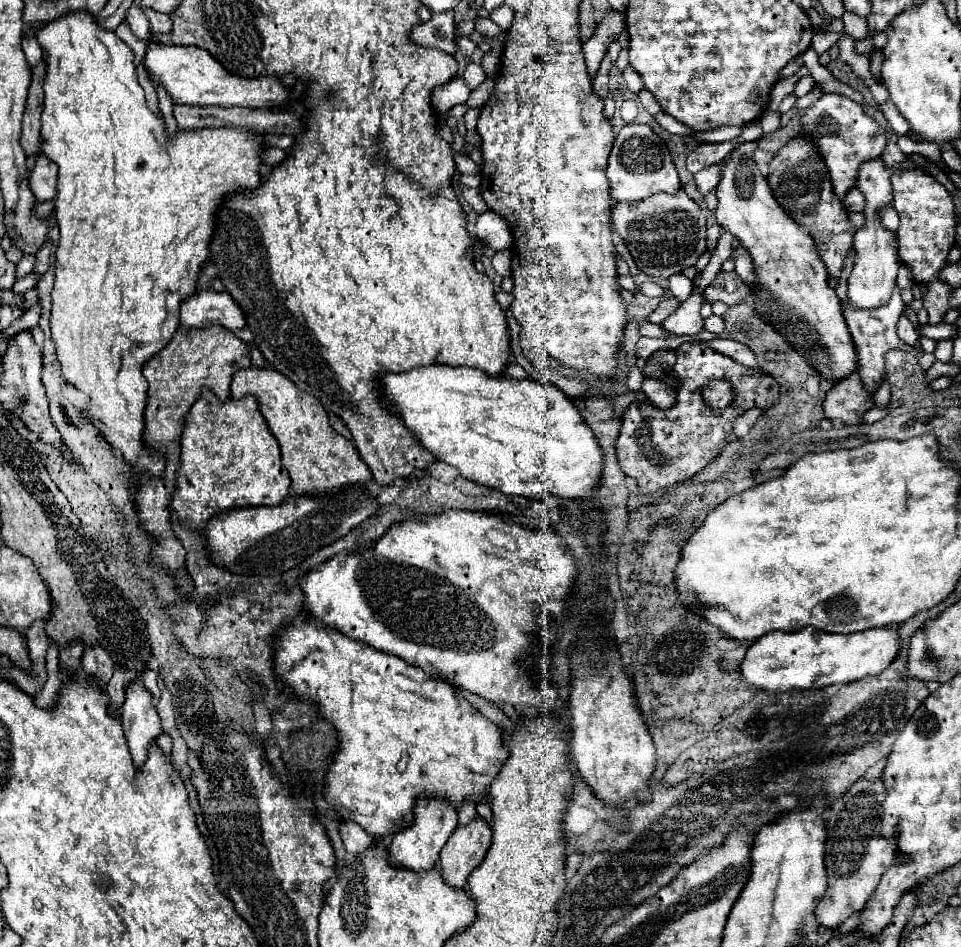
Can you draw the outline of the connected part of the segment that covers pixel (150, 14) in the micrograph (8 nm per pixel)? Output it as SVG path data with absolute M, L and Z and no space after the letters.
M141 7L141 11L143 11L143 13L145 13L145 17L149 19L149 23L151 23L151 29L153 29L153 31L157 31L157 33L169 33L169 29L171 29L169 15L159 13L159 11L153 11L151 7Z

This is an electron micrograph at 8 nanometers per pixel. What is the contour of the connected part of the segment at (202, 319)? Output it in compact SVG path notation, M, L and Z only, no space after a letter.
M199 289L181 303L179 311L179 325L183 329L203 329L211 325L221 325L233 331L245 327L245 317L227 291L217 293L211 289Z

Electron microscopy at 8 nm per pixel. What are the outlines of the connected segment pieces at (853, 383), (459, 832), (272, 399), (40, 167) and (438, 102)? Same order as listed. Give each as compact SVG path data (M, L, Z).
M857 373L837 381L825 395L823 411L827 419L841 419L847 425L861 423L861 415L873 407L873 399L865 393Z
M483 817L457 827L441 849L441 871L451 887L465 887L469 873L483 861L491 847L491 825Z
M249 365L233 375L231 399L241 399L245 395L253 395L257 399L259 411L263 413L273 437L281 445L283 465L287 467L289 477L293 481L293 493L329 495L339 491L343 485L371 479L371 471L359 457L359 451L353 441L345 439L331 427L329 415L323 409L321 401L309 397L289 377L281 375L271 365Z
M39 155L35 161L35 169L31 173L31 179L29 179L33 195L39 201L53 199L57 193L55 183L57 183L57 165L49 157Z
M457 75L455 79L447 81L445 85L437 87L437 89L433 91L433 109L435 109L437 113L445 113L447 109L451 109L451 107L455 107L455 105L467 101L469 93L471 93L471 91L467 89L465 81Z

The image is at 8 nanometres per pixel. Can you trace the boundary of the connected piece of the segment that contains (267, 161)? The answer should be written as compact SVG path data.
M266 147L262 154L263 165L275 167L285 159L286 152L277 147Z

